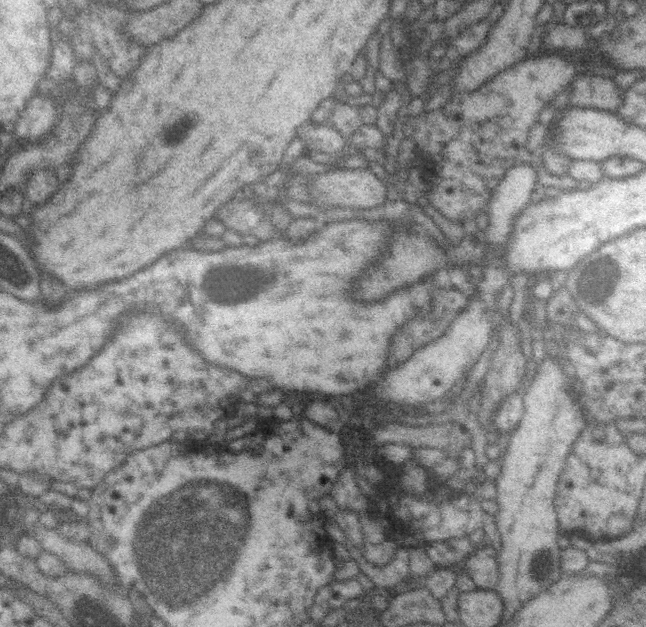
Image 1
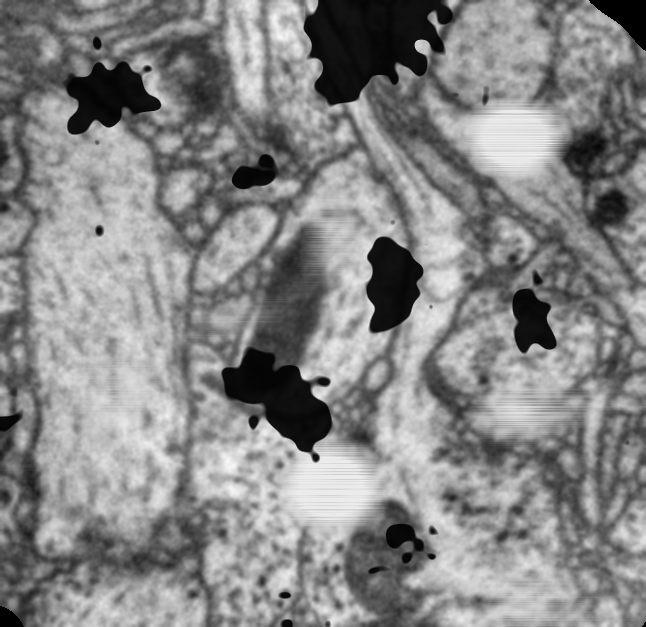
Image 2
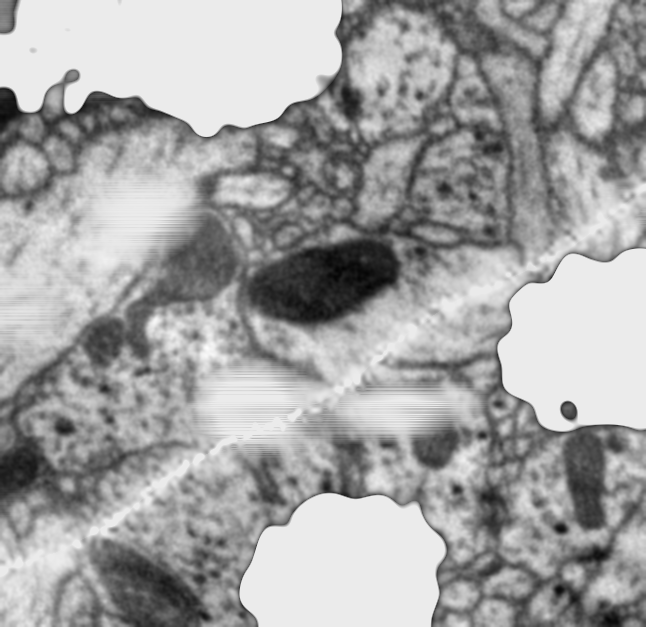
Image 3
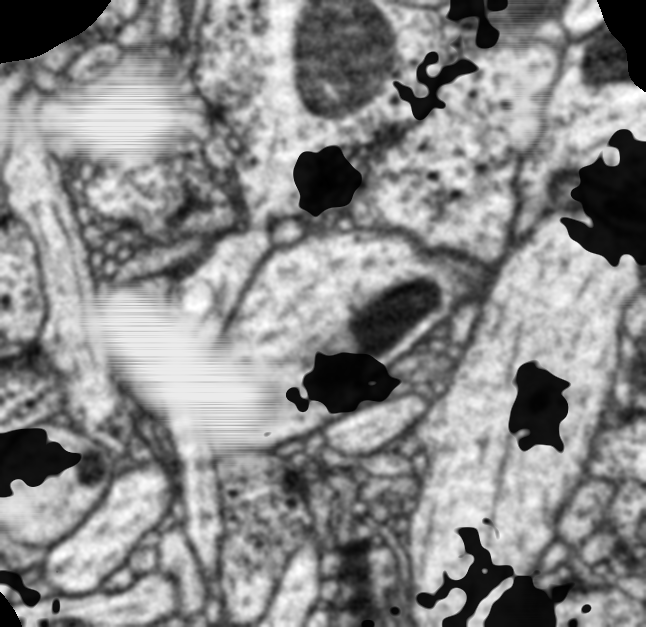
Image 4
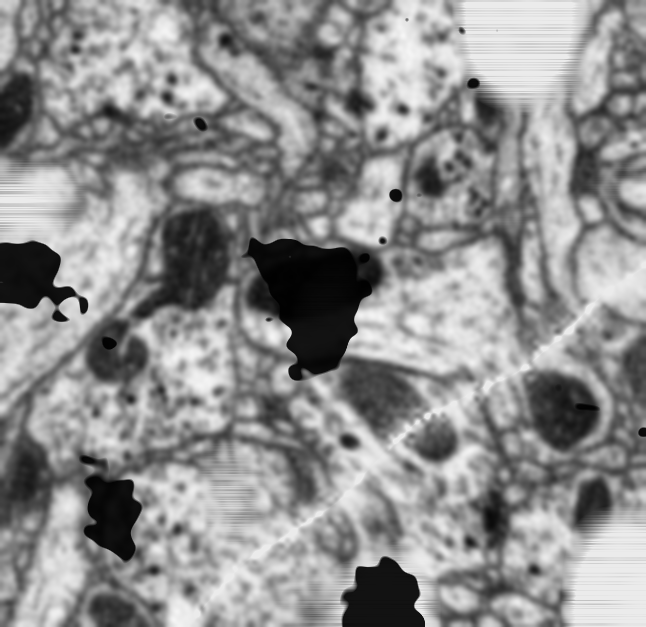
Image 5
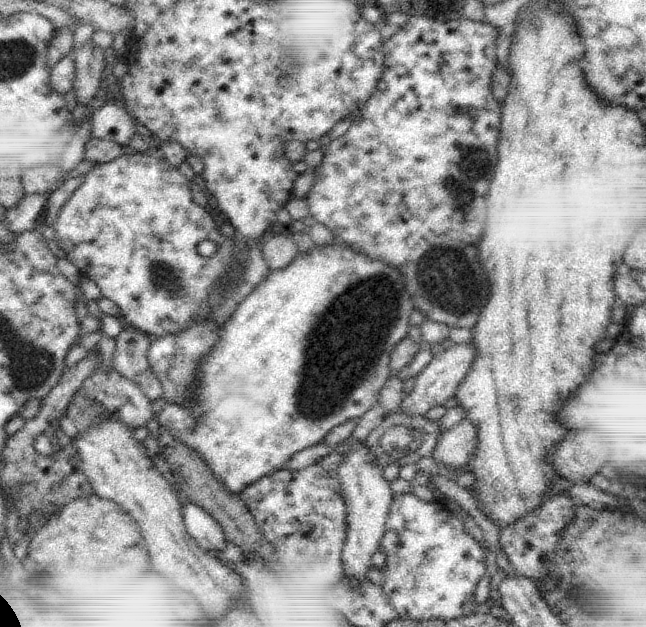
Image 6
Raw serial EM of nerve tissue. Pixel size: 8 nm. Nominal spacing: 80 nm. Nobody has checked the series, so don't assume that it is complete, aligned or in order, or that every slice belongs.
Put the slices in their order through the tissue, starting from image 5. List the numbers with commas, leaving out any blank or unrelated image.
5, 3, 6, 2, 4, 1

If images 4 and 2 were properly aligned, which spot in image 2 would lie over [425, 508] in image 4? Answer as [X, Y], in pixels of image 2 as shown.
[147, 175]

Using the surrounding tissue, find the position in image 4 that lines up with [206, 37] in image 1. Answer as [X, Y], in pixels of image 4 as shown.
[551, 509]

